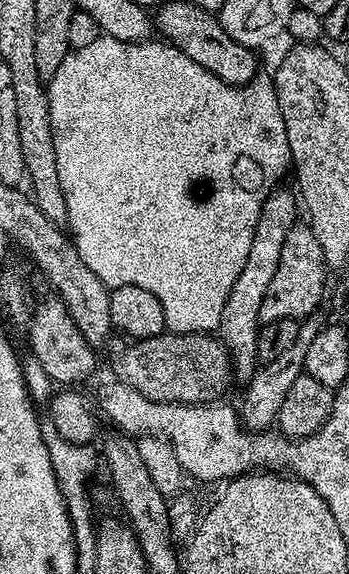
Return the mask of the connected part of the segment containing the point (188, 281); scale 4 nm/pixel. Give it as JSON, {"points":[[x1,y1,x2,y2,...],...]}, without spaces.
{"points":[[100,36,92,44,79,50,71,50,56,76,48,79,50,95,50,123,52,140,56,144,56,168,60,171,60,188,68,203,69,233,74,239,74,247,80,252,80,260,100,276,108,287,135,286,148,288,164,308,166,330,172,334,204,334,217,331,220,312,224,312,224,300,236,284,236,276,244,269,244,260,252,249,252,232,256,232,256,220,260,220,260,208,271,190,291,169,290,149,284,128,284,116,280,112,274,83,265,73,259,72,245,86,233,86,200,68,196,60,184,56,166,40,145,42,125,42]]}

